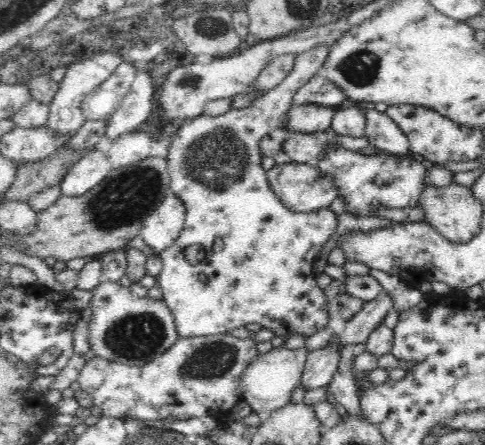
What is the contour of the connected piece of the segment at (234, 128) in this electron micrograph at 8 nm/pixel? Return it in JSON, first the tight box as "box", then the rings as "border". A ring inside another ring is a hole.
{"box":[158,44,338,338],"border":[[[320,44],[301,53],[284,81],[260,95],[248,107],[231,108],[216,117],[201,113],[172,135],[167,155],[170,189],[186,206],[186,217],[177,241],[159,253],[163,268],[159,273],[158,286],[174,316],[180,338],[227,334],[231,329],[248,323],[260,323],[263,329],[284,338],[293,335],[309,338],[328,325],[328,298],[325,291],[318,287],[314,261],[336,231],[338,215],[328,207],[313,213],[298,213],[286,207],[270,189],[267,171],[261,164],[263,153],[259,143],[271,131],[282,128],[284,115],[292,107],[294,94],[320,73],[330,50],[328,44]],[[192,245],[201,245],[206,252],[204,259],[196,265],[191,265],[184,254],[186,248]],[[200,275],[206,277],[204,283],[200,281]]]}

